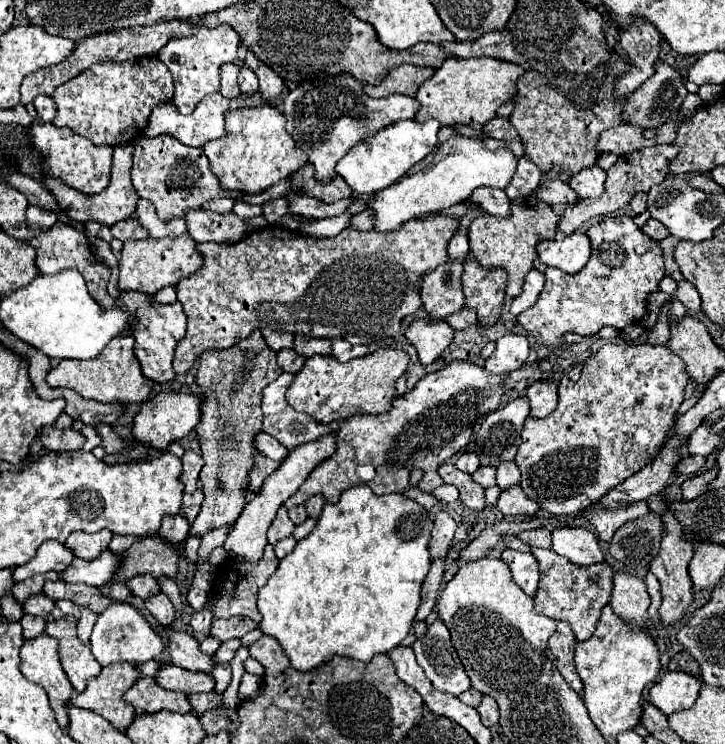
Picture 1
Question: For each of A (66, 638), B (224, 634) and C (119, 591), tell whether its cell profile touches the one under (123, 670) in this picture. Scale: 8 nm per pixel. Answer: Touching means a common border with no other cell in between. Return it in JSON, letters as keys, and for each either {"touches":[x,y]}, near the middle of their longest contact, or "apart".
{"A":{"touches":[87,682]},"B":"apart","C":"apart"}

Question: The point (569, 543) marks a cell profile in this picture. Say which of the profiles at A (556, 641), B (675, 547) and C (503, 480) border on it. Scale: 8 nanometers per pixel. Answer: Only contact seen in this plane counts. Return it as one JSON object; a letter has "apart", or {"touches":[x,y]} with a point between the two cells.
{"A":"apart","B":"apart","C":"apart"}

